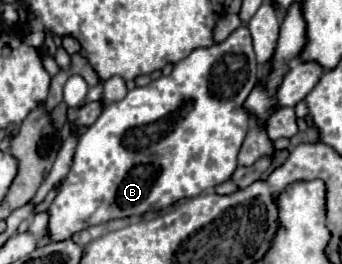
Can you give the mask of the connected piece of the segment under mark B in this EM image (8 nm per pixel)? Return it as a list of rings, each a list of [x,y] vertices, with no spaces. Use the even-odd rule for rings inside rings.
[[[240,26],[238,30],[234,30],[224,42],[214,44],[210,48],[196,48],[190,52],[190,56],[186,56],[184,60],[180,60],[174,70],[170,72],[170,76],[162,76],[158,80],[152,80],[148,86],[142,88],[134,88],[126,94],[126,98],[108,104],[102,114],[98,116],[98,120],[80,136],[76,154],[74,154],[74,162],[72,168],[68,172],[68,176],[64,178],[58,196],[54,198],[54,202],[50,204],[50,224],[48,224],[48,234],[52,236],[52,240],[66,240],[72,238],[74,232],[80,232],[84,228],[96,226],[96,224],[104,224],[108,220],[124,220],[124,218],[132,218],[132,216],[142,216],[142,214],[158,214],[162,210],[166,210],[170,204],[174,204],[180,198],[192,198],[198,196],[202,192],[208,192],[212,188],[216,188],[218,184],[230,180],[232,172],[236,170],[238,162],[238,150],[242,146],[242,140],[248,132],[248,114],[242,108],[248,92],[254,88],[258,80],[258,64],[256,64],[256,56],[254,56],[254,48],[252,48],[252,36],[250,30],[246,26]]]

